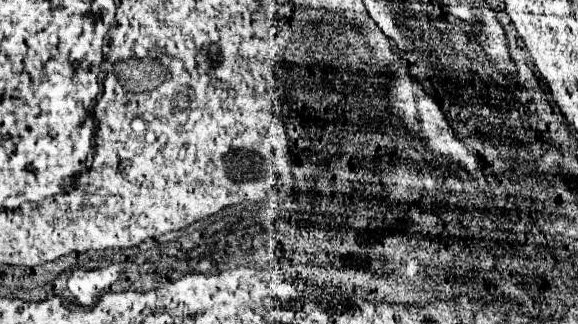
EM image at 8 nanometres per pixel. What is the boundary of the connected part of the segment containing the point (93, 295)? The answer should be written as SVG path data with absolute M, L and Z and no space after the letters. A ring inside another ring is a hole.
M110 264L98 270L74 270L70 276L70 292L82 306L94 306L100 296L122 276L122 264Z

